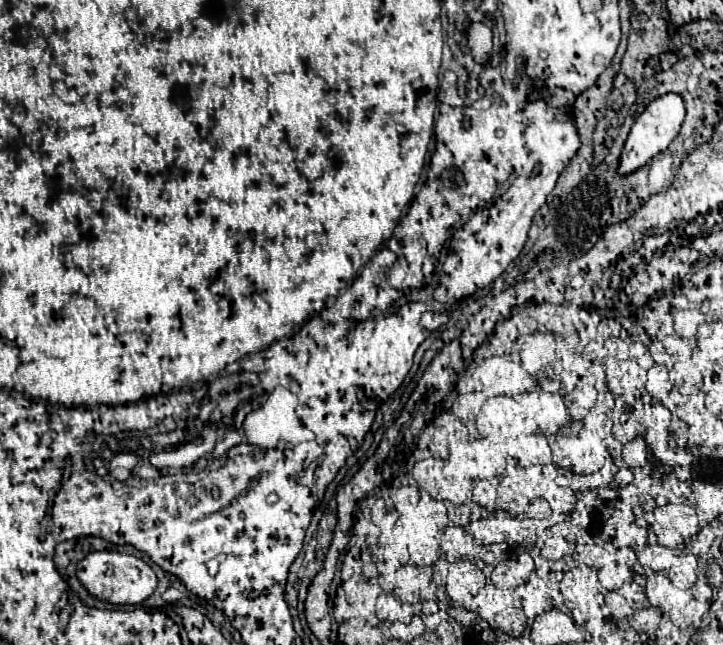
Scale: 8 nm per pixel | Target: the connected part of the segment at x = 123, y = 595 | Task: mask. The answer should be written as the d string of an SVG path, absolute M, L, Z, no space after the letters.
M90 552L84 556L76 566L76 576L82 582L82 586L90 592L90 596L112 602L112 604L142 604L154 590L156 590L156 574L154 570L140 558L120 552Z

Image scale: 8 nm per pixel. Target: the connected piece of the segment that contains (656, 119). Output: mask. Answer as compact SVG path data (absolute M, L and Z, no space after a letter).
M664 94L664 96L656 98L654 102L650 102L646 106L646 110L636 118L634 126L630 128L630 134L626 138L626 144L624 144L624 150L622 150L622 156L620 156L618 174L622 174L622 176L632 174L638 168L646 166L654 156L658 156L660 152L664 152L668 148L668 144L680 132L684 116L686 116L684 100L678 94Z

